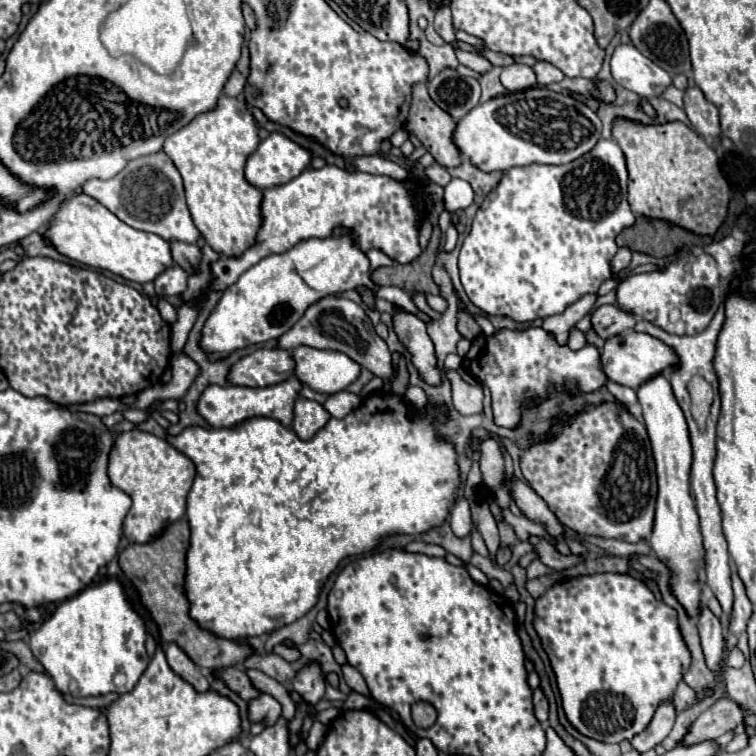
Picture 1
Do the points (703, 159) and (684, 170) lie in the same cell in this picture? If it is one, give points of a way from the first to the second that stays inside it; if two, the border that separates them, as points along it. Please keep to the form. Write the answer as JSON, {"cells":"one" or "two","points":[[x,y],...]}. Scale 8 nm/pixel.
{"cells":"one","points":[[693,167]]}

